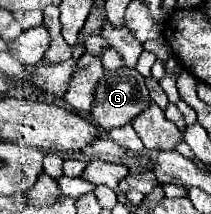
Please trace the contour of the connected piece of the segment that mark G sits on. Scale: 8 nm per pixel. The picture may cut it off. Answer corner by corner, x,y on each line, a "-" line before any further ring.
120,68
120,70
106,70
102,80
96,84
96,94
94,94
94,106
90,110
92,120
102,128
102,130
112,130
118,126
126,126
134,116
138,116
146,104
150,104
150,96
144,84
144,76
136,70
130,68

